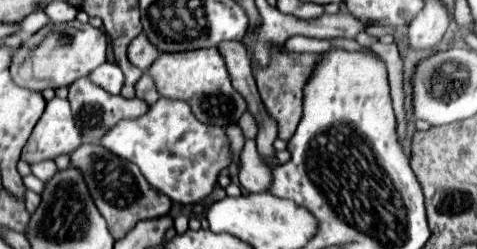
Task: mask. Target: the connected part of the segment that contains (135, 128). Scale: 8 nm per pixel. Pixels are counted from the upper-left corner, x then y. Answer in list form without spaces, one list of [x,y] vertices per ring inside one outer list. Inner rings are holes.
[[[160,97],[146,115],[116,123],[98,143],[114,155],[136,163],[154,189],[164,191],[164,195],[182,205],[196,205],[208,197],[218,181],[218,173],[230,165],[226,131],[200,123],[188,103],[164,97]]]

